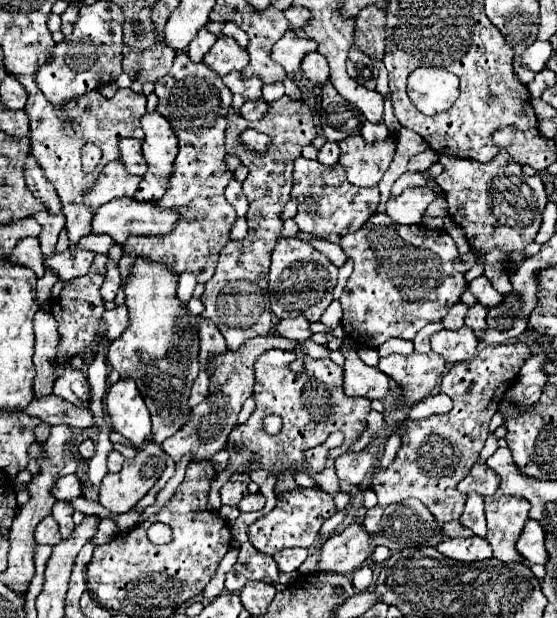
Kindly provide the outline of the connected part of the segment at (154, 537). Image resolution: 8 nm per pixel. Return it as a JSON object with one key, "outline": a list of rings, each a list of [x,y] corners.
{"outline":[[[155,523],[147,530],[149,540],[154,544],[167,544],[172,540],[172,530],[162,523]]]}

